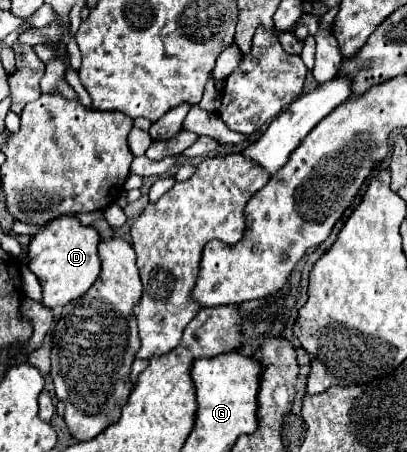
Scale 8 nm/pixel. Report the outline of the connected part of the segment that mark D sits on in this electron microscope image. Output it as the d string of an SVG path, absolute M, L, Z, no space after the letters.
M61 216L51 220L49 226L37 232L27 248L27 266L37 276L43 298L41 304L47 308L65 306L75 298L81 298L97 280L101 272L101 262L97 256L99 234L91 226L79 224L73 216Z

